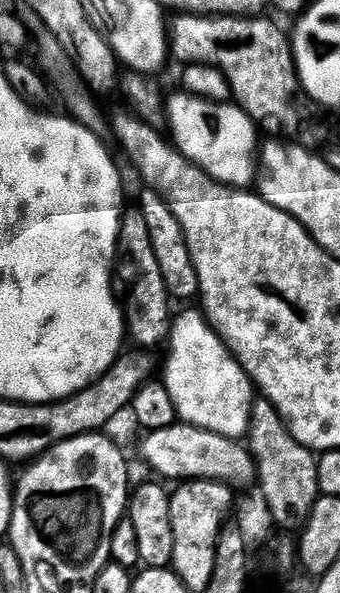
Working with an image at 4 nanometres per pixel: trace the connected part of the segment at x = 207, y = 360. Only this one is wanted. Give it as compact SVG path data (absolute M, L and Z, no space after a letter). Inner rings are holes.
M201 309L186 310L179 318L177 315L173 319L169 346L170 355L166 358L164 385L168 388L168 396L172 396L172 404L176 404L179 419L187 426L199 426L201 430L216 432L225 438L245 439L250 429L250 413L256 397L256 387L244 372L242 365L234 359L222 337L210 327Z

